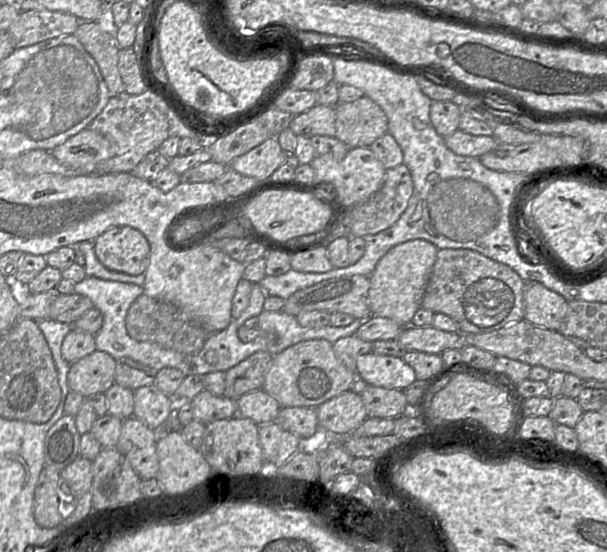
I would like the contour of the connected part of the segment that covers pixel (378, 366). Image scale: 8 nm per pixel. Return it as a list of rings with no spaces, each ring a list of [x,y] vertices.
[[[374,352],[357,357],[356,377],[360,377],[367,385],[400,390],[404,390],[416,380],[414,369],[401,356],[379,355]]]

